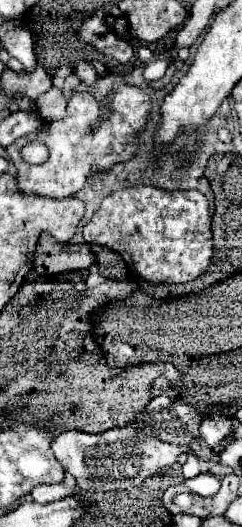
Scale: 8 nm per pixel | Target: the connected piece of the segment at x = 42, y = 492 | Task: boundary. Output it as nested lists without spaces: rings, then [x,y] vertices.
[[[40,485],[40,487],[34,487],[34,491],[30,493],[30,497],[38,503],[48,503],[48,501],[56,501],[60,497],[66,497],[66,495],[74,495],[74,493],[80,493],[78,487],[74,489],[66,489],[64,485]]]

